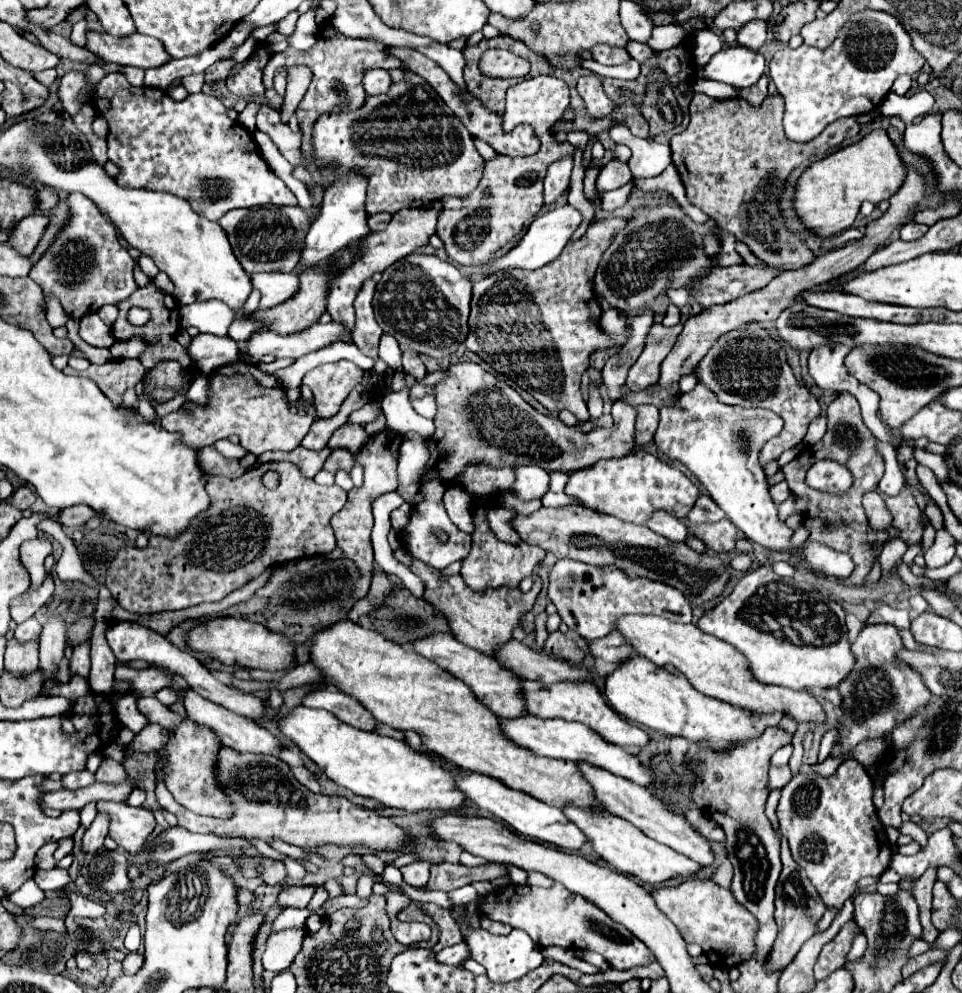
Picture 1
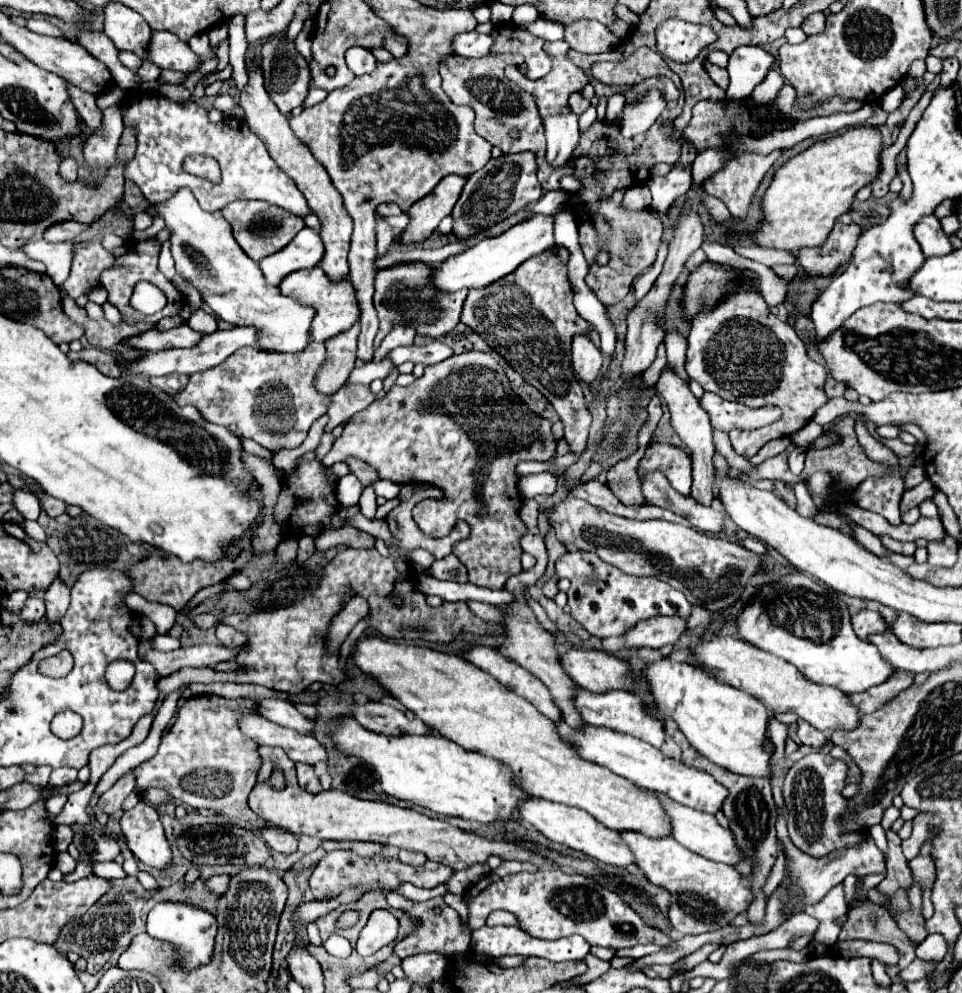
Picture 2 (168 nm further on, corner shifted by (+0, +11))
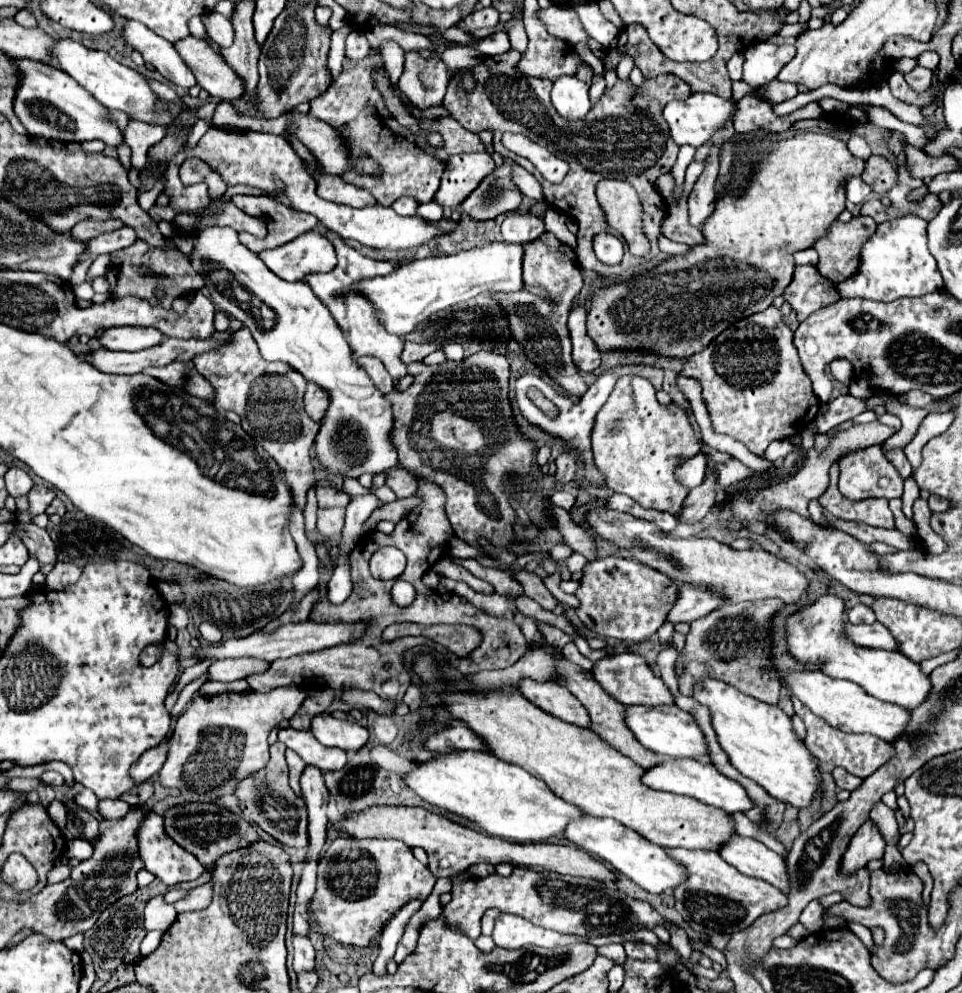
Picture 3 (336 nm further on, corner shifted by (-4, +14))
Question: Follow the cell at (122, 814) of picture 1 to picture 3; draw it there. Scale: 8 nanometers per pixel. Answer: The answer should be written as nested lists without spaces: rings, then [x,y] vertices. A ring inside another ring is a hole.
[[[148,812],[138,826],[136,838],[138,838],[138,856],[142,858],[144,868],[148,872],[152,872],[156,878],[160,878],[166,886],[174,886],[174,884],[180,884],[180,882],[190,882],[190,880],[196,880],[202,874],[204,866],[190,852],[182,850],[176,842],[172,842],[168,838],[168,834],[164,832],[164,818],[160,814]]]

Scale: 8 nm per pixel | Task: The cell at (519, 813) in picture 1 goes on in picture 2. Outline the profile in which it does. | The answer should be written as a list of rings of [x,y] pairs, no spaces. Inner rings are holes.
[[[530,799],[524,801],[520,805],[520,819],[526,825],[532,825],[536,831],[540,831],[546,839],[562,843],[574,851],[582,851],[584,855],[598,859],[600,863],[612,865],[612,867],[620,867],[620,869],[628,869],[630,865],[636,865],[636,859],[632,855],[632,851],[628,849],[628,845],[622,841],[618,831],[608,829],[606,825],[598,823],[592,815],[588,815],[582,809],[576,807],[568,807],[562,803],[550,803],[546,799]]]

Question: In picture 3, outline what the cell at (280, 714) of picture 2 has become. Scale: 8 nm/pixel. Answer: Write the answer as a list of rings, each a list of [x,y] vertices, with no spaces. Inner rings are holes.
[[[326,712],[312,718],[310,732],[324,746],[342,750],[360,750],[368,742],[368,730],[364,726],[350,720],[336,720]]]

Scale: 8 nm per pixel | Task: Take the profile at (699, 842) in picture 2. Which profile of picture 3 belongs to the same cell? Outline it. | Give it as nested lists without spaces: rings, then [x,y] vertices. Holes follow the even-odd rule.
[[[732,834],[728,842],[724,842],[724,848],[718,850],[720,858],[738,868],[742,874],[750,874],[756,878],[766,878],[772,886],[778,890],[788,890],[788,876],[786,876],[786,862],[780,854],[772,852],[762,842]]]

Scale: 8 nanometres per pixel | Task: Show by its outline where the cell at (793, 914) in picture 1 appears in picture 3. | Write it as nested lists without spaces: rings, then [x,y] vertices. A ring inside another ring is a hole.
[[[868,820],[854,834],[850,846],[842,856],[842,874],[854,874],[856,870],[864,868],[870,860],[882,860],[884,848],[886,848],[884,838],[880,836],[874,822]]]

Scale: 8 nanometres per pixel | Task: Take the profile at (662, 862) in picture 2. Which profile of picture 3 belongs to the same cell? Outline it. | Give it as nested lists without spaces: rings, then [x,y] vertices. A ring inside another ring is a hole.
[[[666,848],[666,852],[686,870],[686,880],[674,888],[674,898],[678,914],[694,932],[706,932],[708,936],[734,934],[750,926],[758,916],[786,906],[786,896],[778,888],[766,880],[738,872],[726,864],[718,852],[686,848]]]

